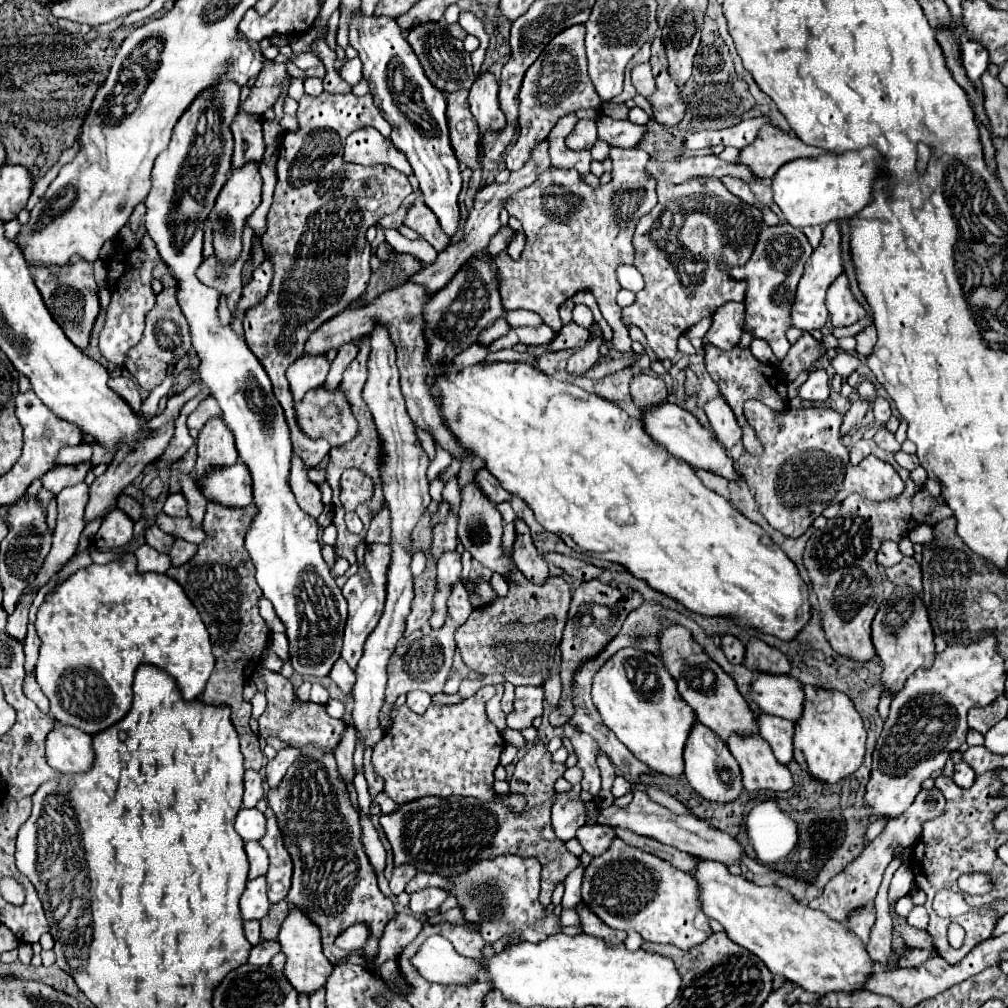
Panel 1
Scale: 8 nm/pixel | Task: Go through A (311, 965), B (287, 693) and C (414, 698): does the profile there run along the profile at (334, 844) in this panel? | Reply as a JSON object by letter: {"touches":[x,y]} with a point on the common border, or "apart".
{"A":{"touches":[319,930]},"B":{"touches":[316,746]},"C":"apart"}

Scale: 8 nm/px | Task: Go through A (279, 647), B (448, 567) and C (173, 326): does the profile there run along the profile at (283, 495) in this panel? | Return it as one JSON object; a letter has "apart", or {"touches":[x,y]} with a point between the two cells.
{"A":{"touches":[287,644]},"B":"apart","C":{"touches":[181,310]}}

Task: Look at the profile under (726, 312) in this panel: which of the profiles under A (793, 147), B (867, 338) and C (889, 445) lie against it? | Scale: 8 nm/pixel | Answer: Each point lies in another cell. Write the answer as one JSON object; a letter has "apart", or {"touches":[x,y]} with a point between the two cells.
{"A":"apart","B":"apart","C":"apart"}

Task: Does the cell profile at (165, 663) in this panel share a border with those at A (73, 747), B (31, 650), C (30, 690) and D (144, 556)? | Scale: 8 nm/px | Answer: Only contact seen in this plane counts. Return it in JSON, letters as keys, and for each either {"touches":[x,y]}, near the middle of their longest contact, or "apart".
{"A":{"touches":[76,727]},"B":{"touches":[39,646]},"C":{"touches":[41,691]},"D":{"touches":[146,572]}}

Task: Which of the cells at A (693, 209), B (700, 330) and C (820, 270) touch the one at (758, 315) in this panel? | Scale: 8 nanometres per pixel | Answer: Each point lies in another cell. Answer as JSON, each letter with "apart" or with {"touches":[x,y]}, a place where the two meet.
{"A":{"touches":[754,246]},"B":"apart","C":{"touches":[796,288]}}

